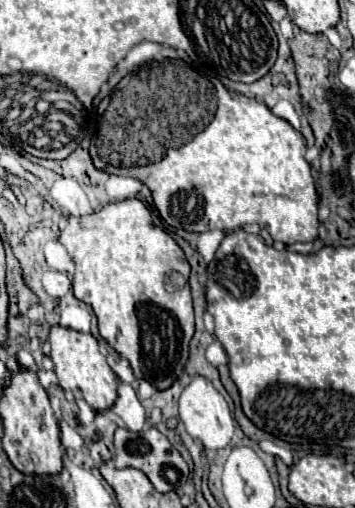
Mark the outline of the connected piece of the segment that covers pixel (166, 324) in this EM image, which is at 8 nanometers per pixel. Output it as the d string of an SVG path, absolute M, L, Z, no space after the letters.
M137 198L107 204L105 208L81 218L71 216L59 240L77 266L73 276L73 292L79 300L93 308L101 336L123 358L129 360L131 370L137 378L153 382L157 390L169 388L173 380L179 378L187 362L189 340L195 332L193 304L187 284L189 262L179 244L163 228L153 224L151 212Z

